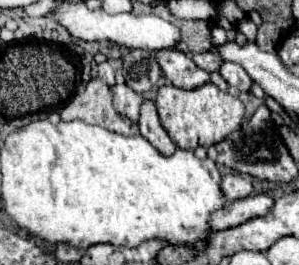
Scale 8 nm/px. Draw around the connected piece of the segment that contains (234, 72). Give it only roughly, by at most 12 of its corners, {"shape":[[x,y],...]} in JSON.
{"shape":[[224,63],[220,75],[232,89],[252,91],[252,79],[238,63]]}

